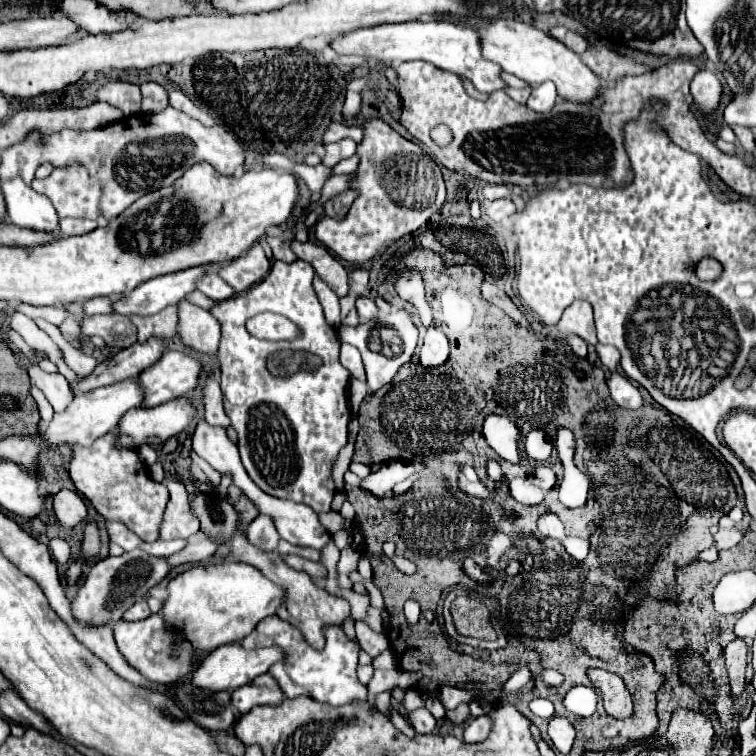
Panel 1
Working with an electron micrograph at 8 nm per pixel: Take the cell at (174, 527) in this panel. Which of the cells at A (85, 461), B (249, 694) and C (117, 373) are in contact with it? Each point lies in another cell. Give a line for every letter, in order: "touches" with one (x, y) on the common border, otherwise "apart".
A: touches (164, 508)
B: apart
C: apart

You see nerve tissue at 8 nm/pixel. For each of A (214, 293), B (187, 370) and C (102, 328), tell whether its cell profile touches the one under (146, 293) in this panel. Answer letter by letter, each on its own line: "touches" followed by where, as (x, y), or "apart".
A: touches (200, 277)
B: apart
C: touches (121, 314)

